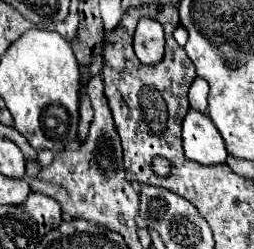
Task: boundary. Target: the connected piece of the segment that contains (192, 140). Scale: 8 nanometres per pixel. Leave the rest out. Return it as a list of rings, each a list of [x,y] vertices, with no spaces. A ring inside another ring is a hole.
[[[189,110],[183,120],[183,148],[189,160],[199,164],[225,164],[227,152],[221,144],[221,134],[213,128],[207,114]]]

